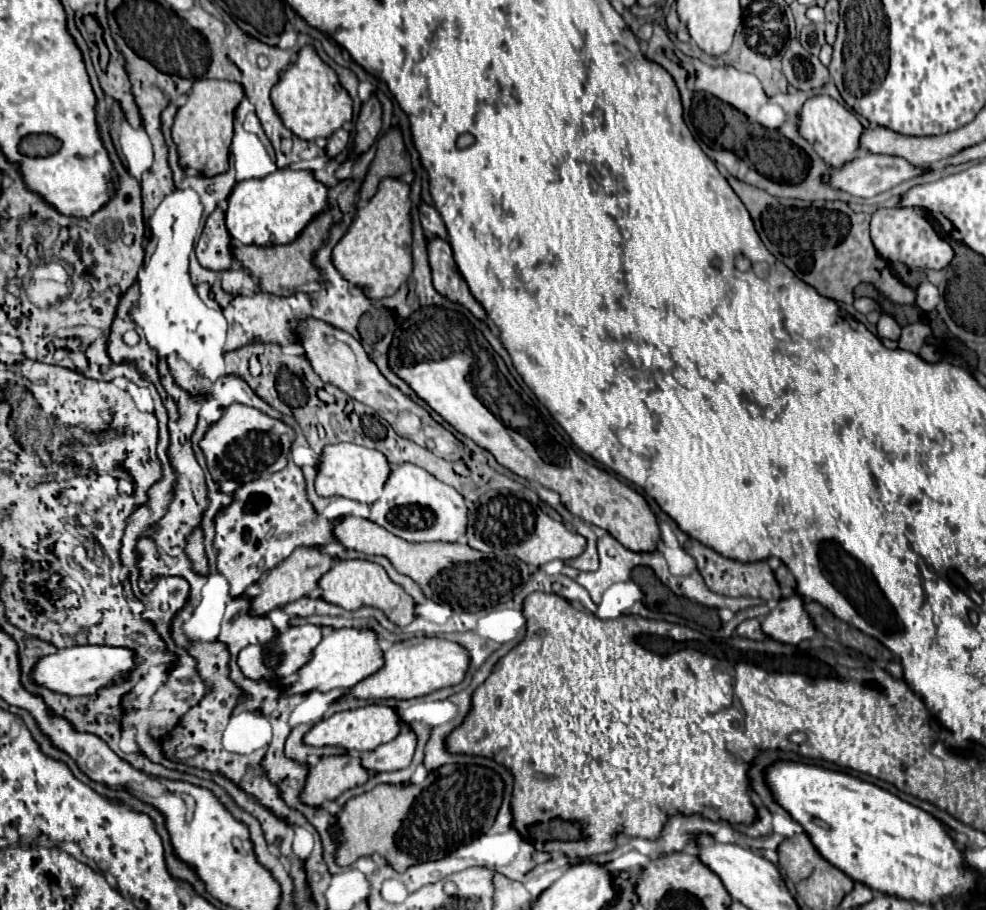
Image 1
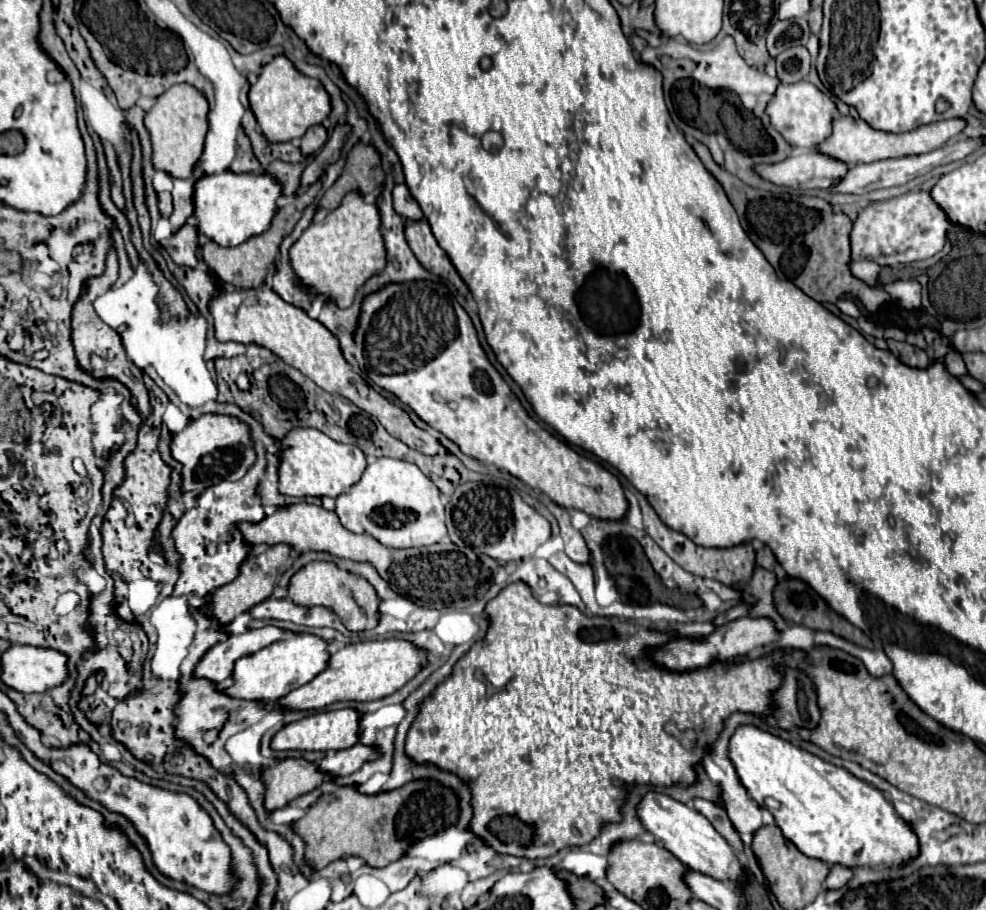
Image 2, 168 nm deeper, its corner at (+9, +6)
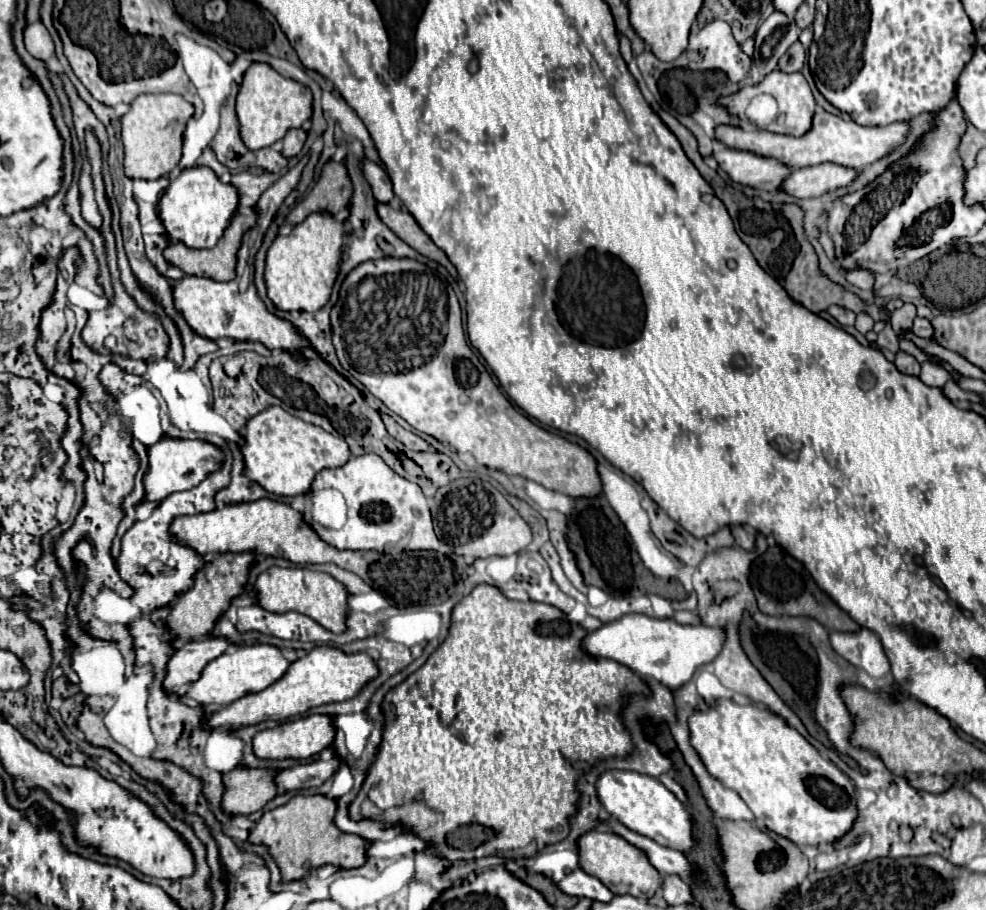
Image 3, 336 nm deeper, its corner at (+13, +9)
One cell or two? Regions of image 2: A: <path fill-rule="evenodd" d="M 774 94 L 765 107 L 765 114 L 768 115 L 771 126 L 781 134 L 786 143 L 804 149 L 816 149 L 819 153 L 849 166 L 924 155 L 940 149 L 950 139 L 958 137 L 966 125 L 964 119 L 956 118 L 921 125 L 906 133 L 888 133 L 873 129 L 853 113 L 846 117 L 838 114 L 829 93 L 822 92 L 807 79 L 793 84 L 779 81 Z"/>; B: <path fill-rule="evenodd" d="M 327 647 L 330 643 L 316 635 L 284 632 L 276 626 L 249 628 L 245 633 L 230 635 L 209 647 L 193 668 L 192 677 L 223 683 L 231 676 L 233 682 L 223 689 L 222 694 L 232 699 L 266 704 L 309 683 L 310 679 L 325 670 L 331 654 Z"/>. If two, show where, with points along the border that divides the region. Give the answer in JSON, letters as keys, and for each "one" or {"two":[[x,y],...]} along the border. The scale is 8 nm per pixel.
{"A":{"two":[[837,114],[831,120],[832,129],[830,134],[816,148]]},"B":{"two":[[284,632],[277,640],[256,651],[242,655],[233,664],[229,672],[230,675]]}}

